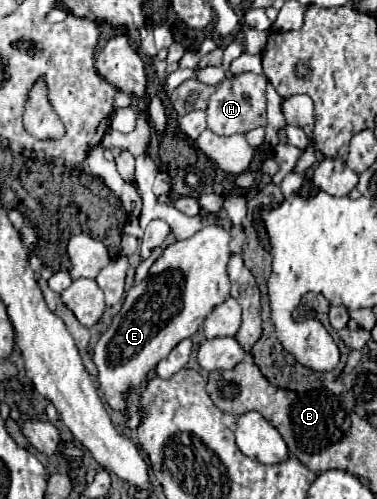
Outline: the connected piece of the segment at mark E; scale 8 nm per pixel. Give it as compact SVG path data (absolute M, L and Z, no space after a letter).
M219 224L203 226L191 238L169 244L149 268L147 278L127 292L119 314L99 338L93 354L99 370L99 388L115 410L125 408L127 390L141 388L147 372L181 340L193 336L211 310L229 298L229 240L229 232Z

